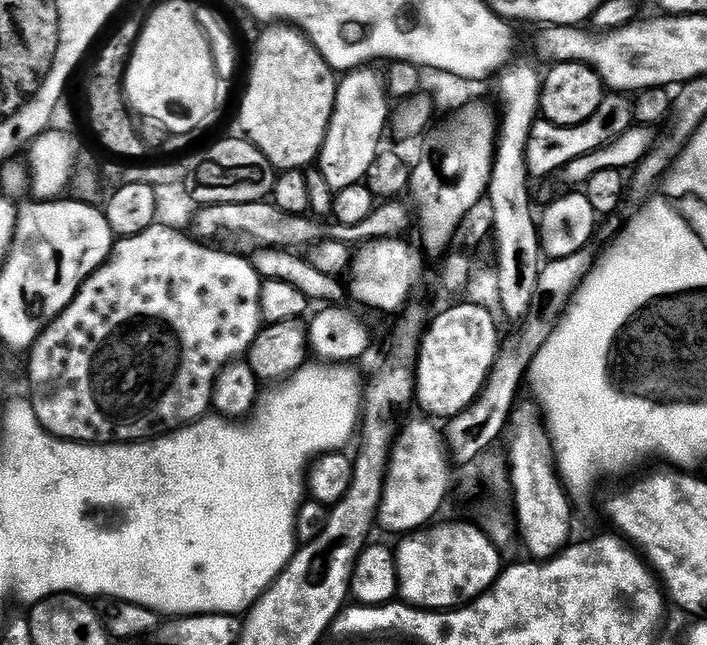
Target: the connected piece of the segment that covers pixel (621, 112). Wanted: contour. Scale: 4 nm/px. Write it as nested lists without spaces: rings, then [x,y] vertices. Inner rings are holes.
[[[624,94],[605,95],[594,115],[578,126],[558,126],[543,118],[537,119],[525,142],[524,162],[528,167],[528,175],[536,178],[548,176],[551,172],[559,173],[570,162],[574,162],[574,158],[582,158],[582,154],[590,154],[603,144],[618,139],[633,124],[632,100]]]

